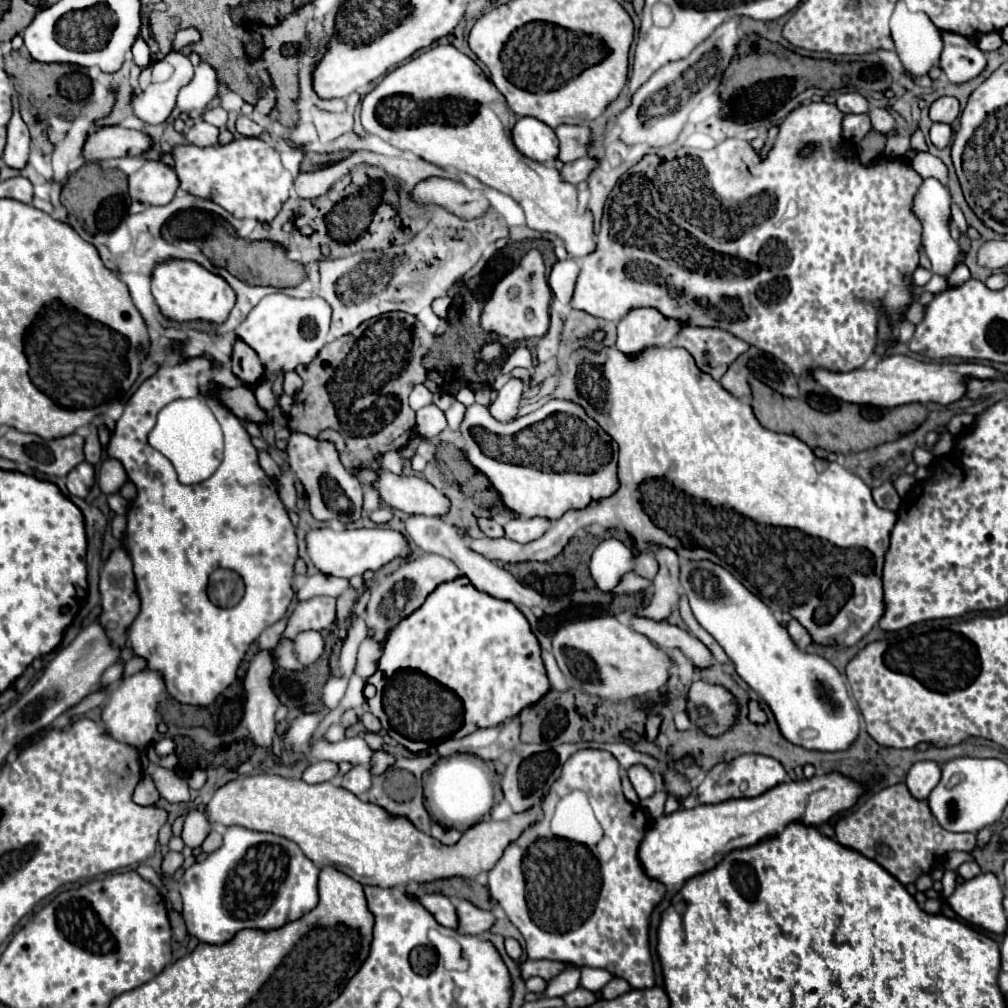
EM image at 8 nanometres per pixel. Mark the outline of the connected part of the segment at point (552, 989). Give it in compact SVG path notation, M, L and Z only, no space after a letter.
M565 966L553 980L549 982L543 996L565 996L579 988L579 968L577 966Z

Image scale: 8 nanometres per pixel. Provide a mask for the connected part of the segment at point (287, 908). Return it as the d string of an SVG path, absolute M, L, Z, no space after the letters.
M229 826L223 846L187 868L179 880L187 932L205 944L223 944L243 928L279 928L317 906L317 876L319 868L295 842L269 832Z

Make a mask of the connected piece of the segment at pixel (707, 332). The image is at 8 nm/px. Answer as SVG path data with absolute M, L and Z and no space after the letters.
M683 328L675 336L673 346L685 348L695 358L699 370L717 382L729 364L749 348L749 344L719 328Z

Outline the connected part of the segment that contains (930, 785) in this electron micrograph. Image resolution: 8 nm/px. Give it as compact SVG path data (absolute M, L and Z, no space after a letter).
M935 762L913 764L905 780L911 796L917 800L925 800L927 794L935 788L935 782L939 782L939 764Z

